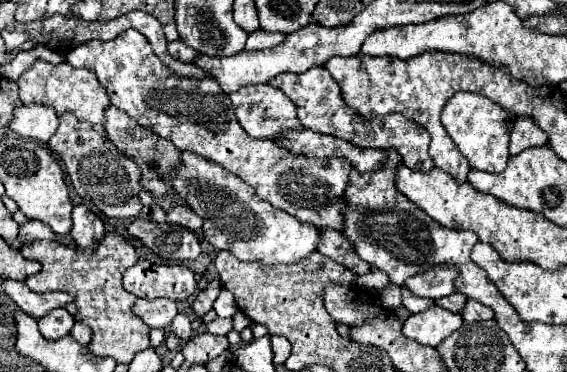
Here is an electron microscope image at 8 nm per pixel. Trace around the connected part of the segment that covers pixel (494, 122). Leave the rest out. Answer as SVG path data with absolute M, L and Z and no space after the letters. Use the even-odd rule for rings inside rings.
M458 91L442 111L442 125L450 139L456 143L460 153L468 159L472 169L478 171L492 171L500 173L506 169L508 163L508 143L510 143L510 131L514 125L516 115L508 113L488 97L476 95L476 93L466 93Z

